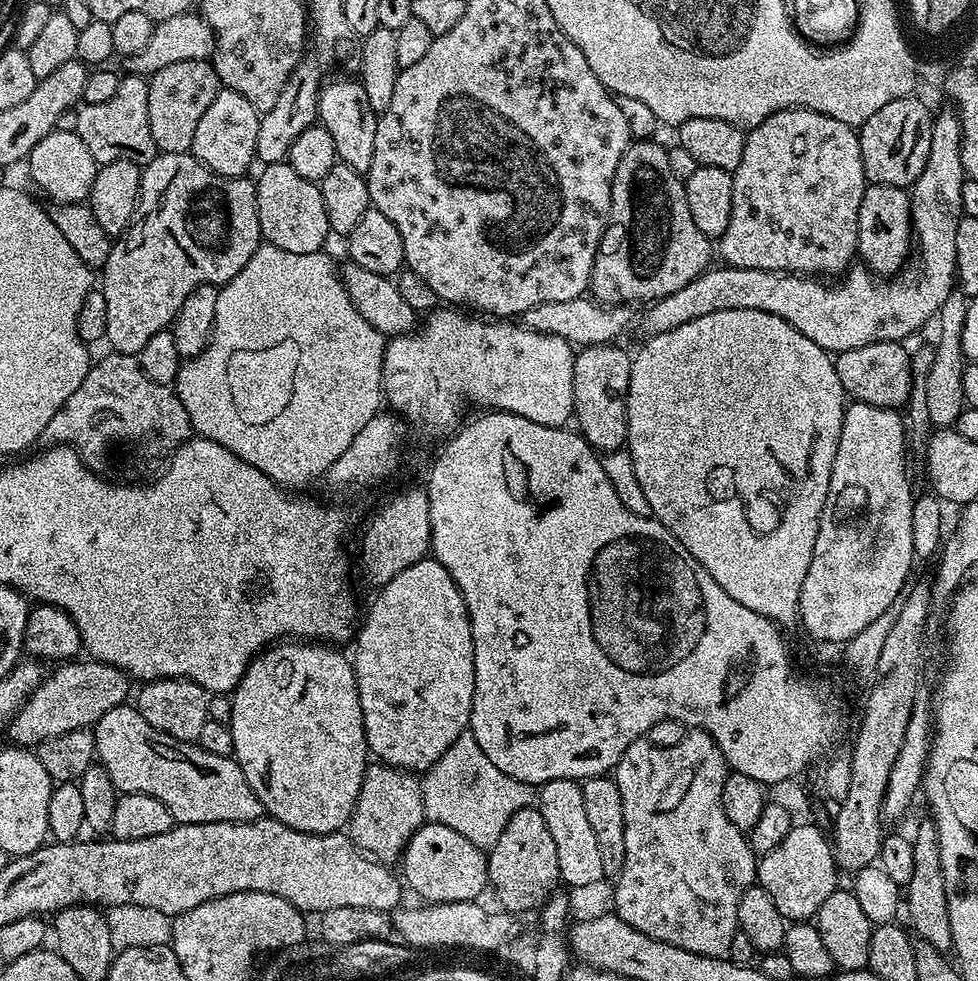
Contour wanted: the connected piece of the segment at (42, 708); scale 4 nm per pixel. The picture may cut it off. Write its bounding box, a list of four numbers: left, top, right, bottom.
[7,658,130,746]

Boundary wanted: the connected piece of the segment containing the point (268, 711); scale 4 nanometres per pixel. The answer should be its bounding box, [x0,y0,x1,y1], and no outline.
[230,642,370,834]

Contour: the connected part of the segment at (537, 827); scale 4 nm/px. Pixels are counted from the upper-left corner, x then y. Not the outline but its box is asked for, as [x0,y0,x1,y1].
[487,806,561,913]

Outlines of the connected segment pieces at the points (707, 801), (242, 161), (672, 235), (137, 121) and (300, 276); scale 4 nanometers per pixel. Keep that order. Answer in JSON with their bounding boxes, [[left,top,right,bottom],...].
[[612,730,758,958],[192,87,261,176],[591,140,714,306],[76,74,158,165],[174,242,386,490]]

